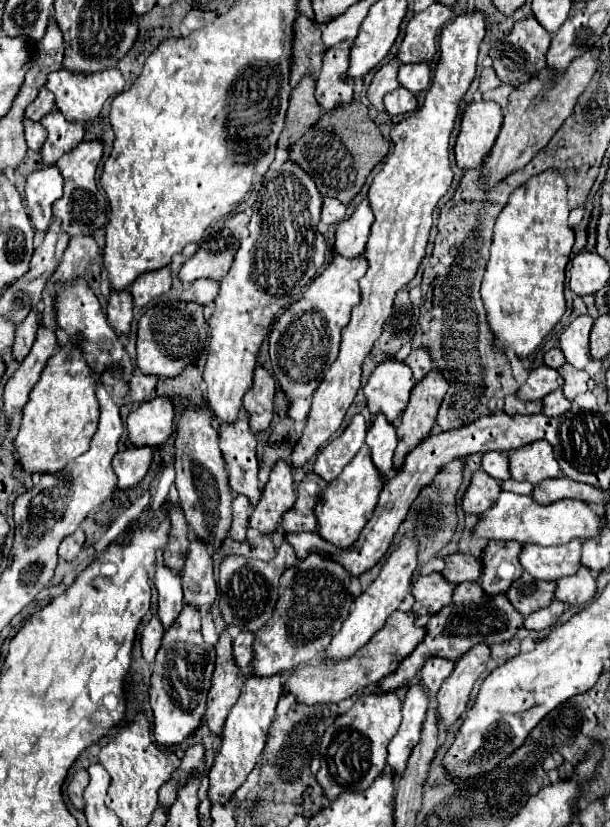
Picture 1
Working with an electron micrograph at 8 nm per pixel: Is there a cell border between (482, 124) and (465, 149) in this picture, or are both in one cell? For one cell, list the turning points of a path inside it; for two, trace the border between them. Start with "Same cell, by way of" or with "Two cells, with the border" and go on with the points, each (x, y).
Same cell, by way of (473, 141)

